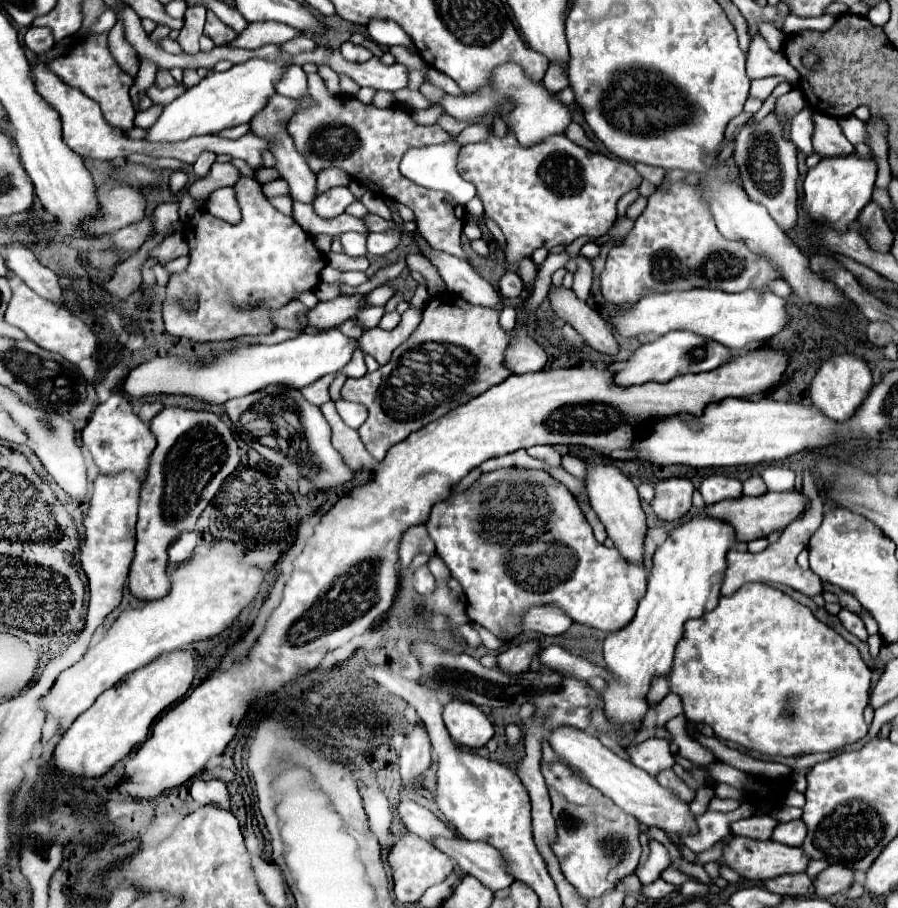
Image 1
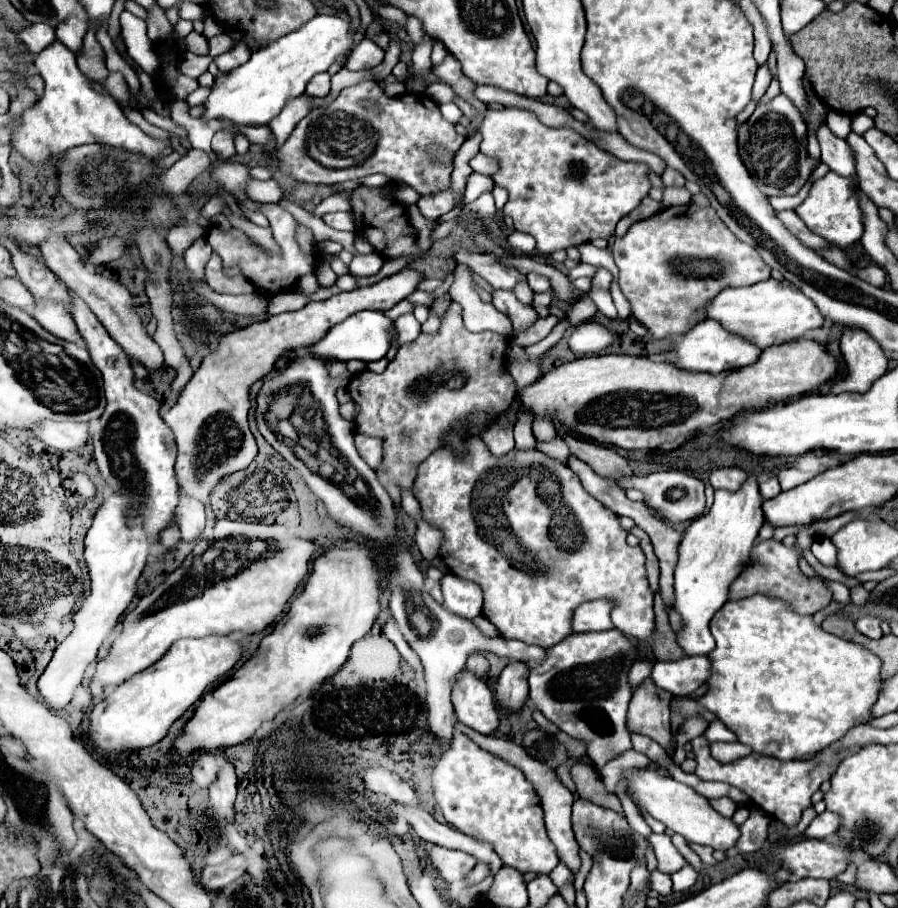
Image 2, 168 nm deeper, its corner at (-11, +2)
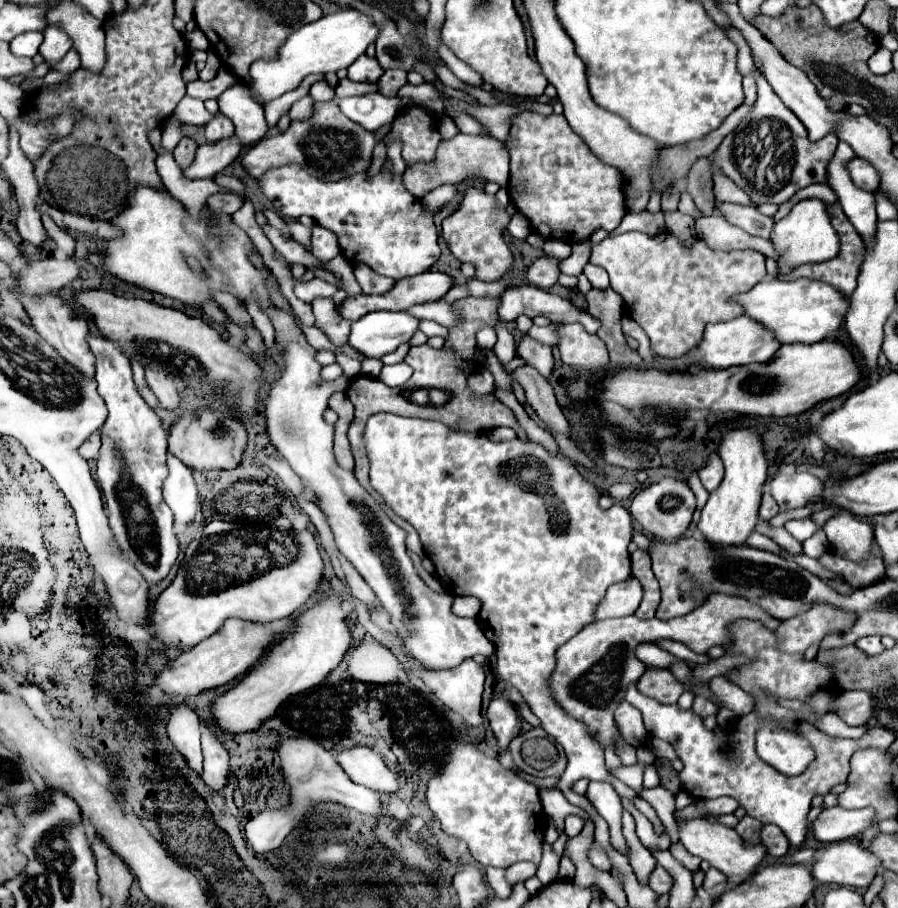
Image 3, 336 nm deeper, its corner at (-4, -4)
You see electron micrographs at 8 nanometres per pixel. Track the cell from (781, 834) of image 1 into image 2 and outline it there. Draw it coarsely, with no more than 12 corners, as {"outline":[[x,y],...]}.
{"outline":[[824,812],[804,830],[806,838],[824,840],[838,828],[838,814]]}

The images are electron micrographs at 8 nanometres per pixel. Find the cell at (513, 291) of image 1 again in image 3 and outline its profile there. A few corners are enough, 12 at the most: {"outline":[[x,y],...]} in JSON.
{"outline":[[537,258],[527,270],[529,282],[551,288],[561,274],[559,258]]}

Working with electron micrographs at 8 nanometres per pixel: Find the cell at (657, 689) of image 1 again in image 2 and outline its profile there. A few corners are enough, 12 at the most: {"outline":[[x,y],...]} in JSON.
{"outline":[[656,660],[650,678],[672,696],[690,696],[706,682],[710,660]]}

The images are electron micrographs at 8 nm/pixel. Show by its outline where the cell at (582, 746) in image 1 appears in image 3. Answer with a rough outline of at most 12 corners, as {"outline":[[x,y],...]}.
{"outline":[[707,818],[679,822],[679,840],[737,884],[767,856],[733,828]]}

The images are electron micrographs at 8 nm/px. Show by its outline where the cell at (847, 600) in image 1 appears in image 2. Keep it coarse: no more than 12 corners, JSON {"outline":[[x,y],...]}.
{"outline":[[810,550],[804,558],[820,577],[840,582],[848,588],[861,585],[835,566],[820,564]]}

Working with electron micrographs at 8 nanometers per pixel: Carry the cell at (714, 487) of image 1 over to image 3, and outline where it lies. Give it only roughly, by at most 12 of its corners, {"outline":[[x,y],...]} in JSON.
{"outline":[[709,454],[699,478],[707,492],[723,480],[723,462]]}

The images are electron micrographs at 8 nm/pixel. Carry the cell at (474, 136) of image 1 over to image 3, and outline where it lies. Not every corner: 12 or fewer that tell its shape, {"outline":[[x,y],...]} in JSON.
{"outline":[[453,184],[429,192],[423,202],[437,212],[455,196]]}

